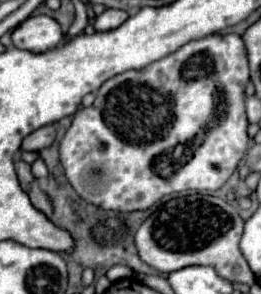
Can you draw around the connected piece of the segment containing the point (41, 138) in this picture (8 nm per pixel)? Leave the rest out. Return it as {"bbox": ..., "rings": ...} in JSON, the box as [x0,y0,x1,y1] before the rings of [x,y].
{"bbox":[21,126,55,150],"rings":[[[43,126],[35,132],[31,132],[23,144],[21,144],[21,150],[43,150],[47,146],[51,146],[55,140],[55,126]]]}

